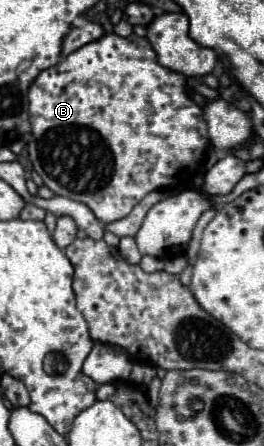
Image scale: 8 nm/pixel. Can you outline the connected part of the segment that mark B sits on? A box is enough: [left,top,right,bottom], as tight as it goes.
[28,33,208,223]

